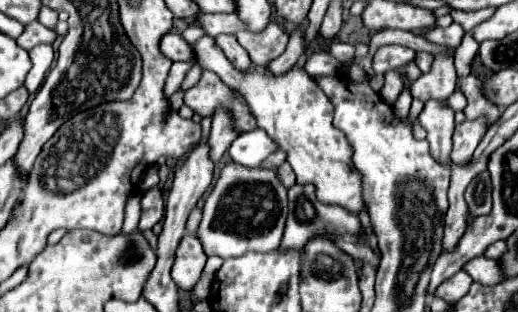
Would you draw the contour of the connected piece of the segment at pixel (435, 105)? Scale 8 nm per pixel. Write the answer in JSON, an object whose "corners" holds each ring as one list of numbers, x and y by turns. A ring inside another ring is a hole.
{"corners":[[428,100,424,110,418,116,418,124,428,132,426,140,430,142,432,156,438,162,450,164,452,150,452,132,454,132,454,112,442,100]]}

